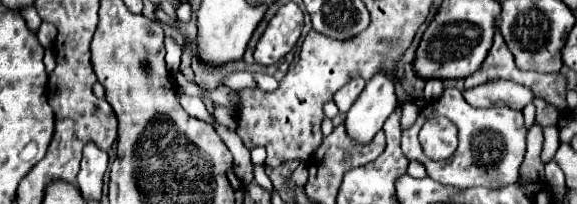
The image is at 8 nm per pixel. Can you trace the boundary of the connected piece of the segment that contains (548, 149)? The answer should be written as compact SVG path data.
M553 127L553 129L543 129L543 133L545 133L545 143L543 143L543 151L541 151L541 161L549 163L549 161L553 161L555 153L559 149L559 131L557 131L557 127Z

